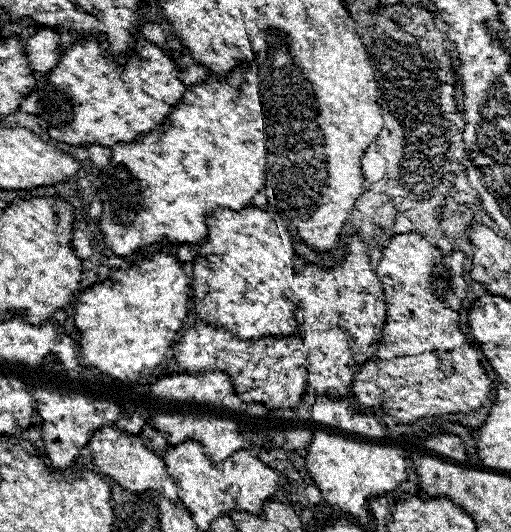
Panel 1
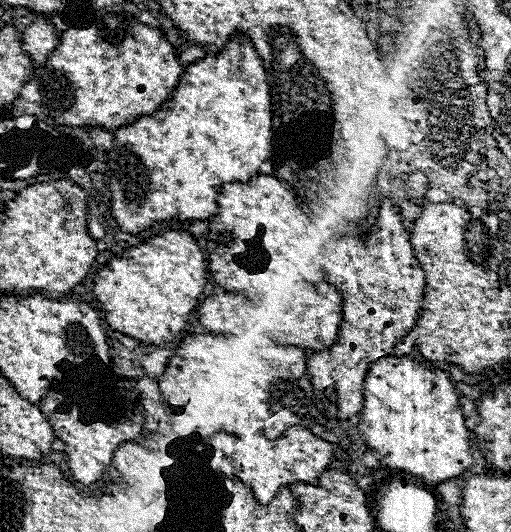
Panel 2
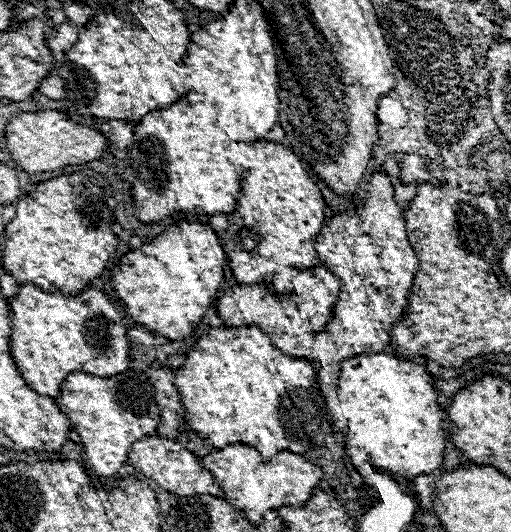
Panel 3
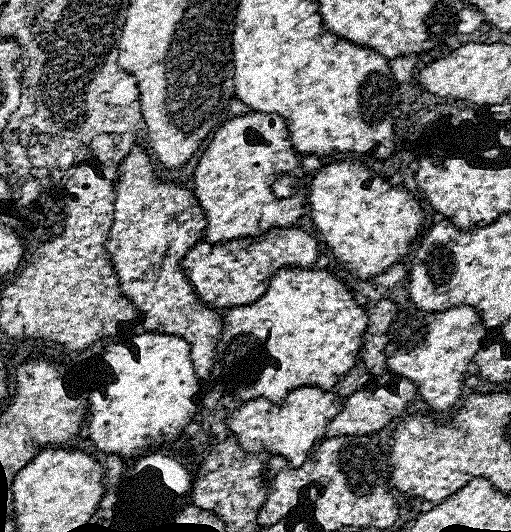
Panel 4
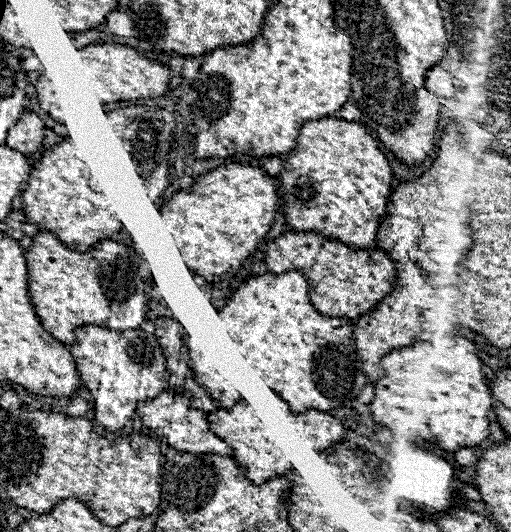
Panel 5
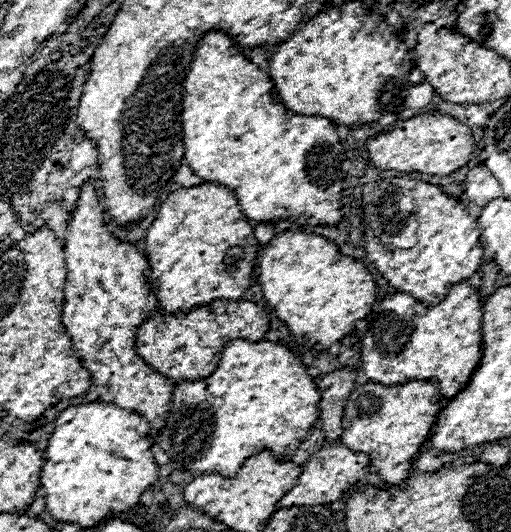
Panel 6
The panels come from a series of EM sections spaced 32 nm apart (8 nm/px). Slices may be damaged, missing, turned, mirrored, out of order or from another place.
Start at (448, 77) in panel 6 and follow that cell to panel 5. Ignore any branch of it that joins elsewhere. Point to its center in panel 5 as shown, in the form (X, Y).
(77, 1)

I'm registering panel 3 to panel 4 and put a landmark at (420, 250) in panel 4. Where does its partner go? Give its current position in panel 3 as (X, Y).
(115, 311)

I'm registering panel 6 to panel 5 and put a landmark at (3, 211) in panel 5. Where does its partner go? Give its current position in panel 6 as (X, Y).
(501, 267)

